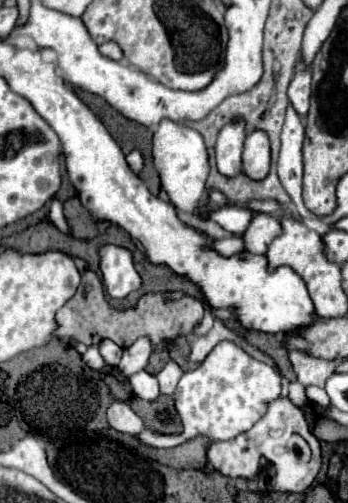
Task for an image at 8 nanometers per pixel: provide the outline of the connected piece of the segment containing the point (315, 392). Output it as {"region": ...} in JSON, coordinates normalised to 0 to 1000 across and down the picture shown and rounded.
{"region":[[[902,765],[879,769],[879,789],[885,789],[891,797],[902,797],[902,801],[925,805],[934,813],[948,805],[948,801],[943,801],[943,785],[937,785],[937,777],[931,777],[925,769],[902,769]]]}

